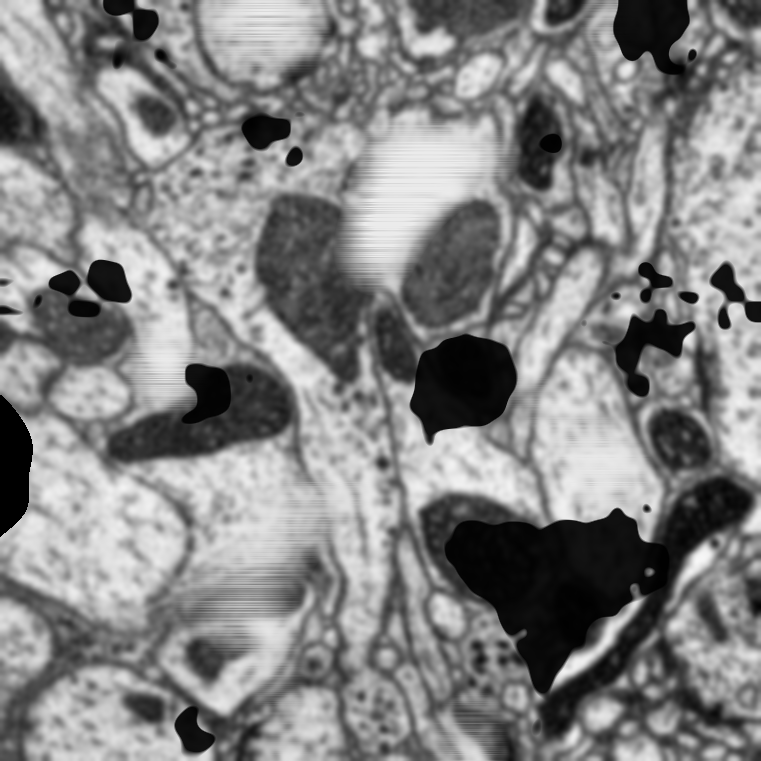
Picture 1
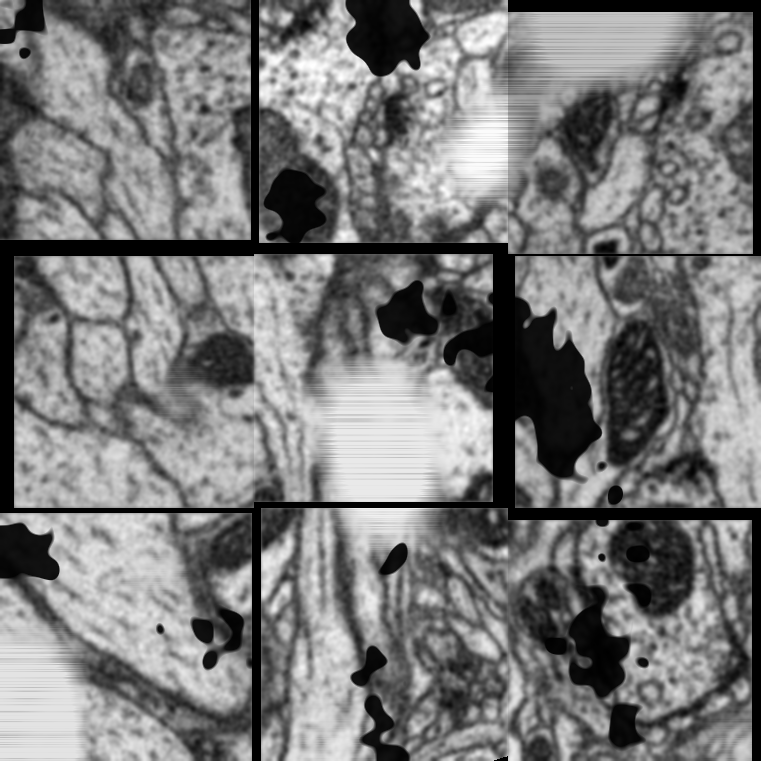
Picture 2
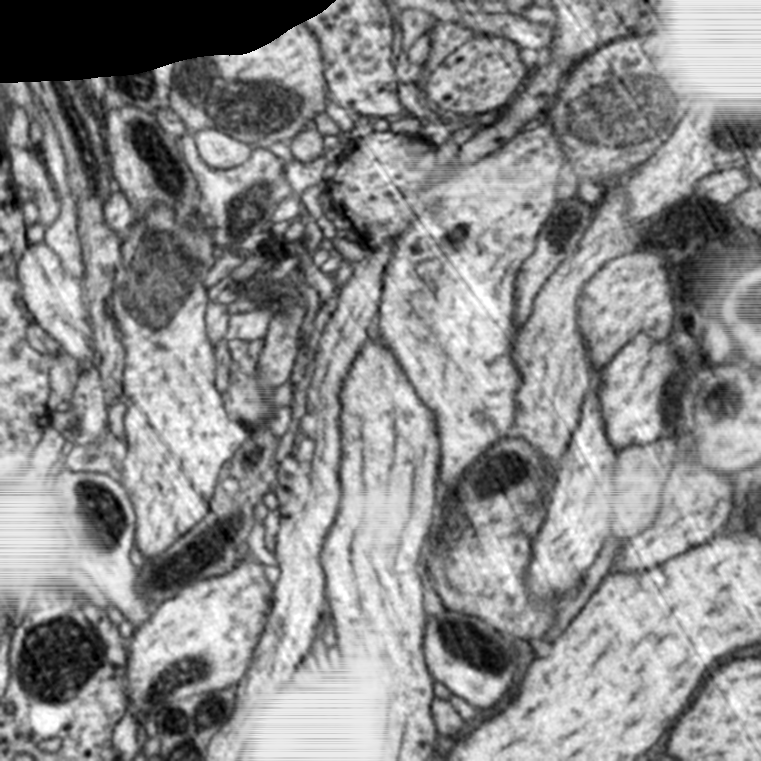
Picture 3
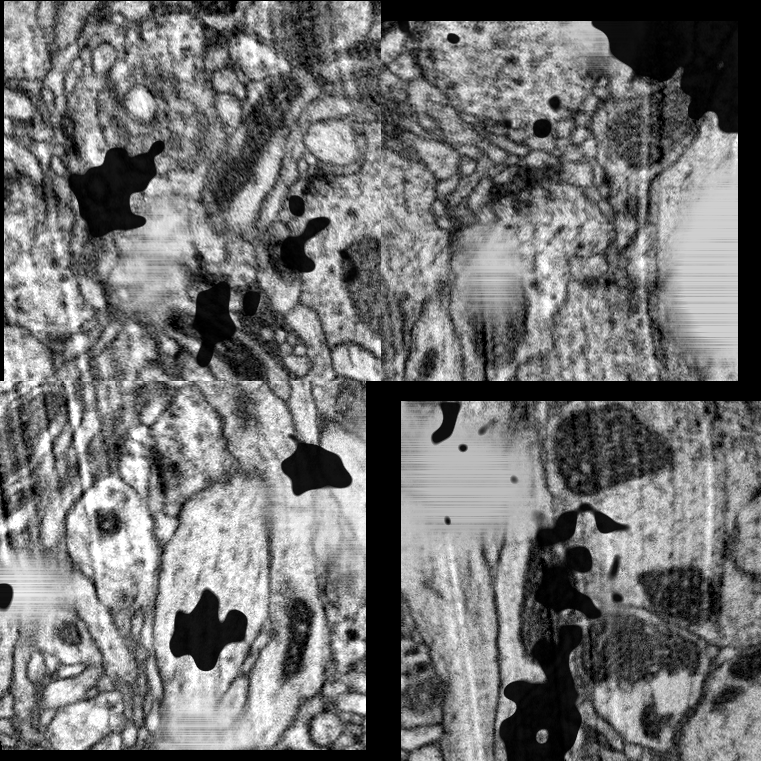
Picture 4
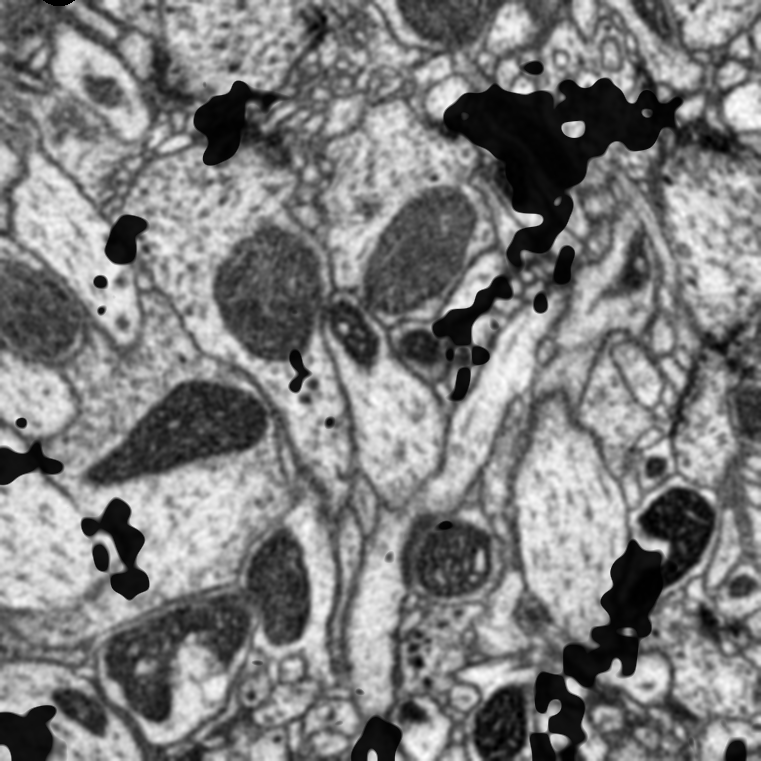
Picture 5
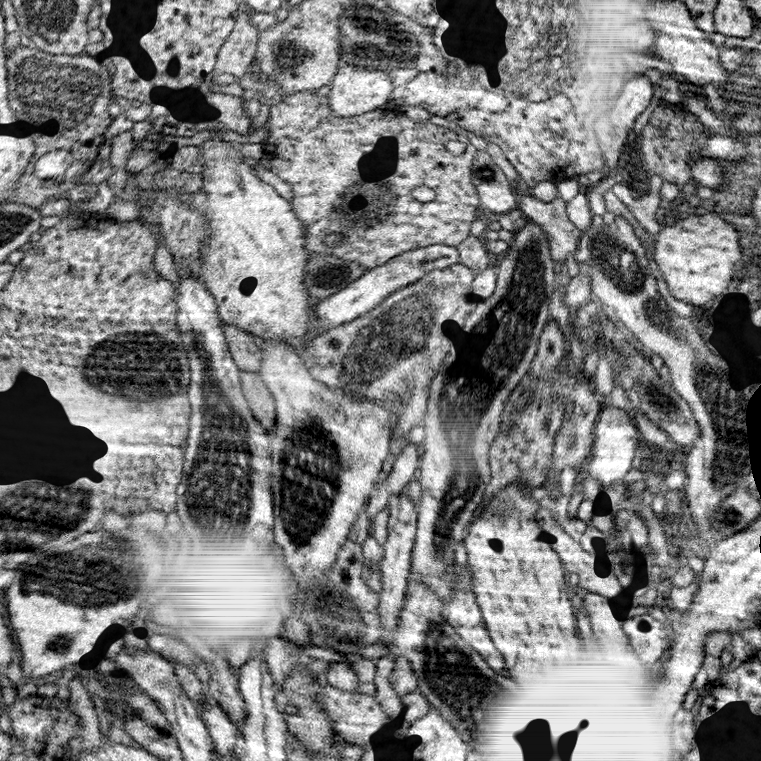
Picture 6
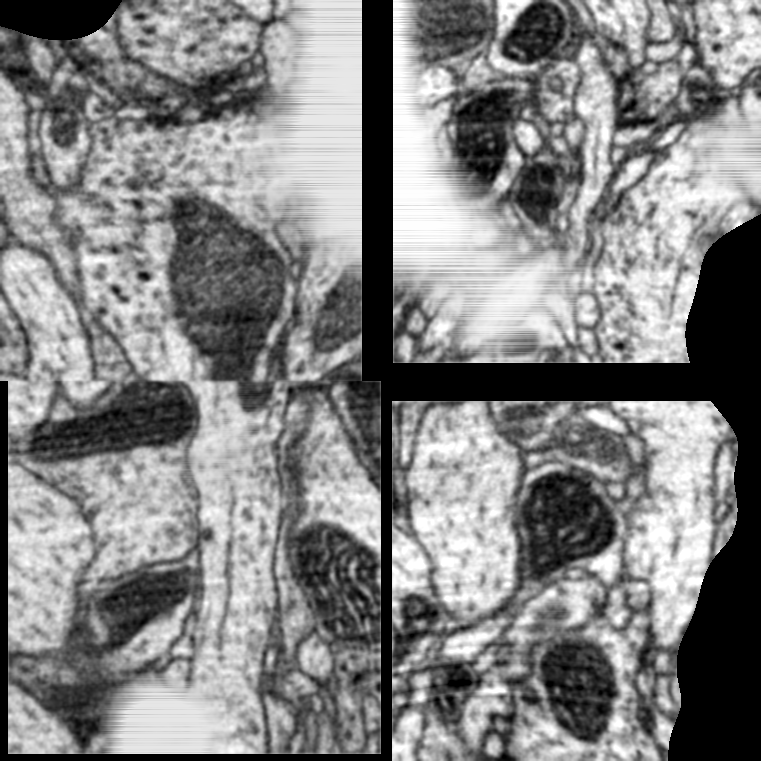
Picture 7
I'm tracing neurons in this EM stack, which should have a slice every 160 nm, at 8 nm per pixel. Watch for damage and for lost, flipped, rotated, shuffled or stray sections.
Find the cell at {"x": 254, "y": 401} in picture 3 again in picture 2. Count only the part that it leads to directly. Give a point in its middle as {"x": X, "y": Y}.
{"x": 498, "y": 221}

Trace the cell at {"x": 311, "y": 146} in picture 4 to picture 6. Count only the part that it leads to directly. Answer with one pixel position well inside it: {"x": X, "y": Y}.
{"x": 361, "y": 90}

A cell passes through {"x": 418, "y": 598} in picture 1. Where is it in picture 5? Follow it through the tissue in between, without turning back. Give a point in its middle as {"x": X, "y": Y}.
{"x": 366, "y": 502}

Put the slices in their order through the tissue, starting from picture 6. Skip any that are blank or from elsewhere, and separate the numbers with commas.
6, 4, 5, 1, 7, 2, 3

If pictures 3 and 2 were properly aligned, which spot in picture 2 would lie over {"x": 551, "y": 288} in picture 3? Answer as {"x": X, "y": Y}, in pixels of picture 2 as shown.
{"x": 166, "y": 180}

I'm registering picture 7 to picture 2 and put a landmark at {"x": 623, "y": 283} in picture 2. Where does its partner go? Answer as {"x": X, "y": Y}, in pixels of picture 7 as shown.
{"x": 547, "y": 421}

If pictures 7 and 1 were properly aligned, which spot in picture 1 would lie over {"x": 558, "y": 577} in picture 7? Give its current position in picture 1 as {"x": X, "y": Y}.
{"x": 681, "y": 495}

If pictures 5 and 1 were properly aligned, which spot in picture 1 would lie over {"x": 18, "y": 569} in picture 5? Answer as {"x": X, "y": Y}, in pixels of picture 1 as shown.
{"x": 53, "y": 536}

